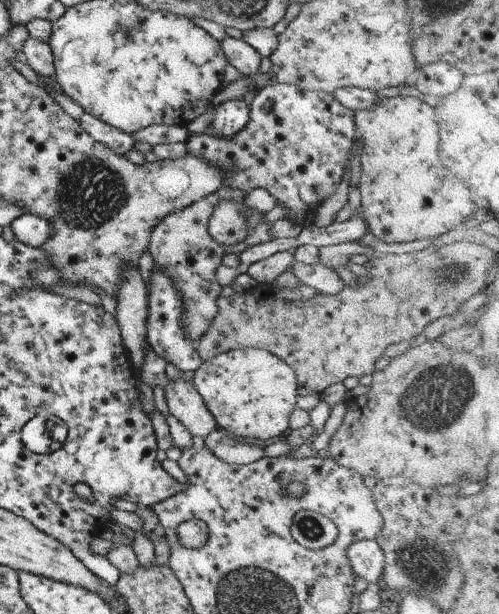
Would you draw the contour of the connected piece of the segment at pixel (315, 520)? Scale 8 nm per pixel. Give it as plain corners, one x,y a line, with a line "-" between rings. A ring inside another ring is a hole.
298,510
289,525
291,538
304,549
322,549
337,536
336,526
323,515
310,510

